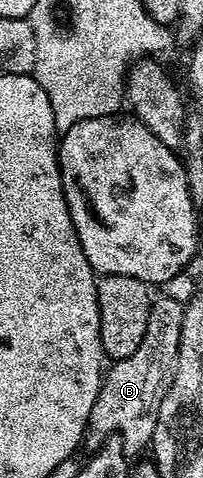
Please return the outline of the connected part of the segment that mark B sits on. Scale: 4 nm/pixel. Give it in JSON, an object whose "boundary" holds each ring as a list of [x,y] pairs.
{"boundary":[[[162,294],[150,303],[147,334],[143,334],[143,342],[139,342],[135,354],[110,363],[104,373],[95,406],[91,406],[89,415],[87,444],[90,444],[90,449],[100,448],[110,436],[116,435],[121,437],[121,447],[130,458],[137,458],[144,448],[146,451],[152,445],[159,406],[173,380],[184,313],[182,304]]]}

